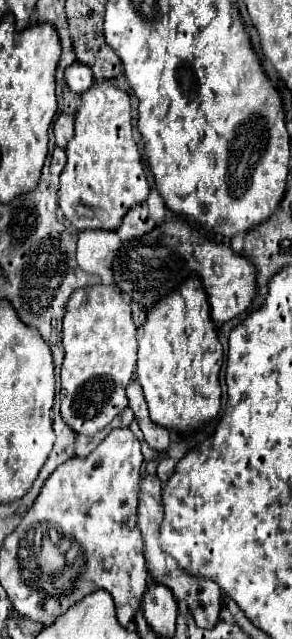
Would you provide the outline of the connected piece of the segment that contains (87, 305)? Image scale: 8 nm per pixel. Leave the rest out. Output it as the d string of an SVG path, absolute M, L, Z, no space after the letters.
M91 285L77 289L67 303L67 315L63 321L63 349L65 359L61 367L61 417L75 433L95 435L127 407L125 387L131 383L137 363L137 327L131 317L131 305L123 301L115 287Z

